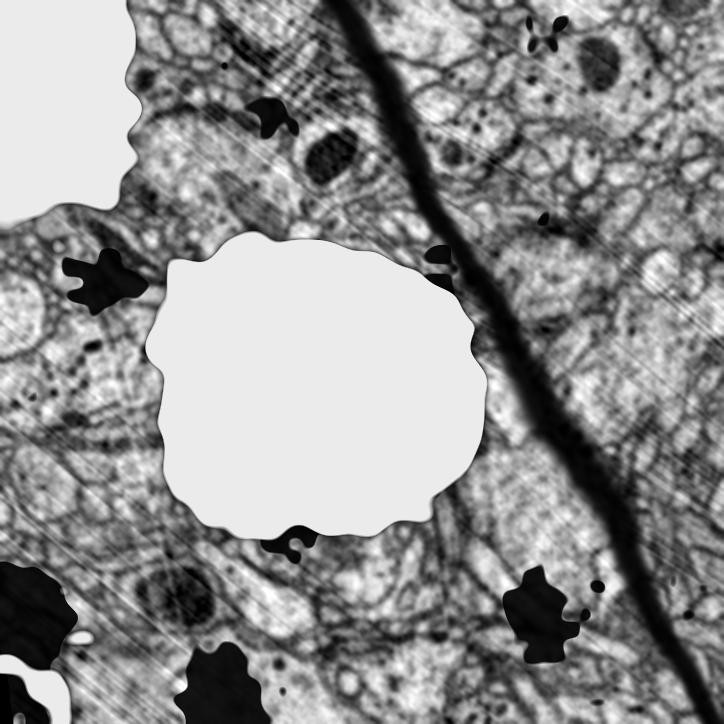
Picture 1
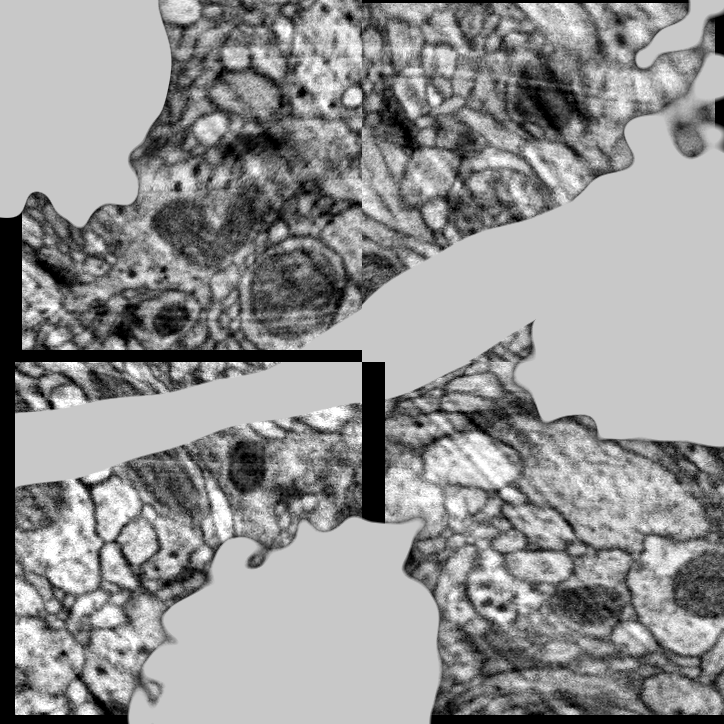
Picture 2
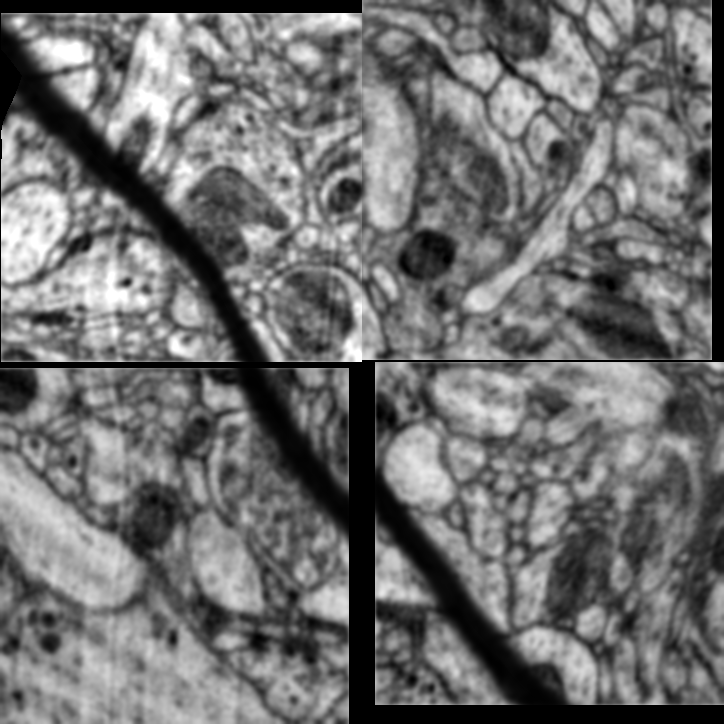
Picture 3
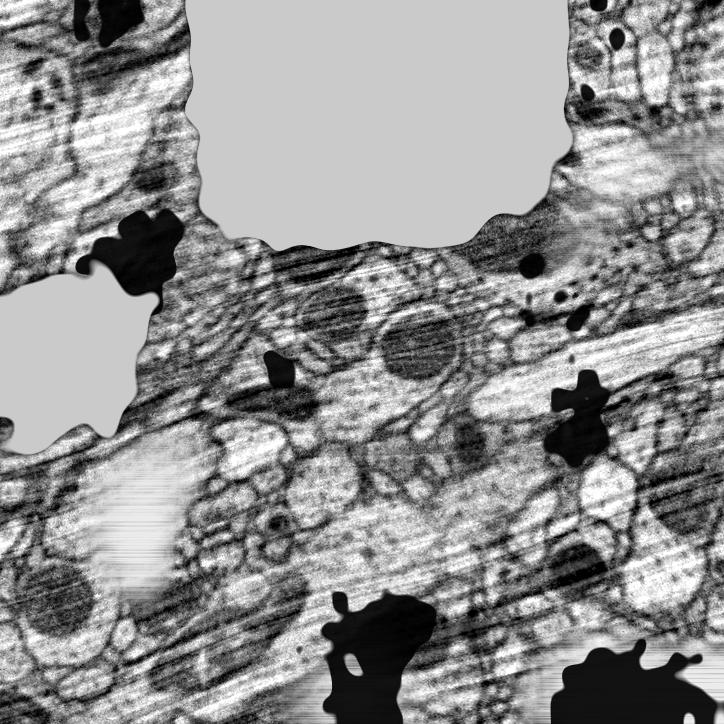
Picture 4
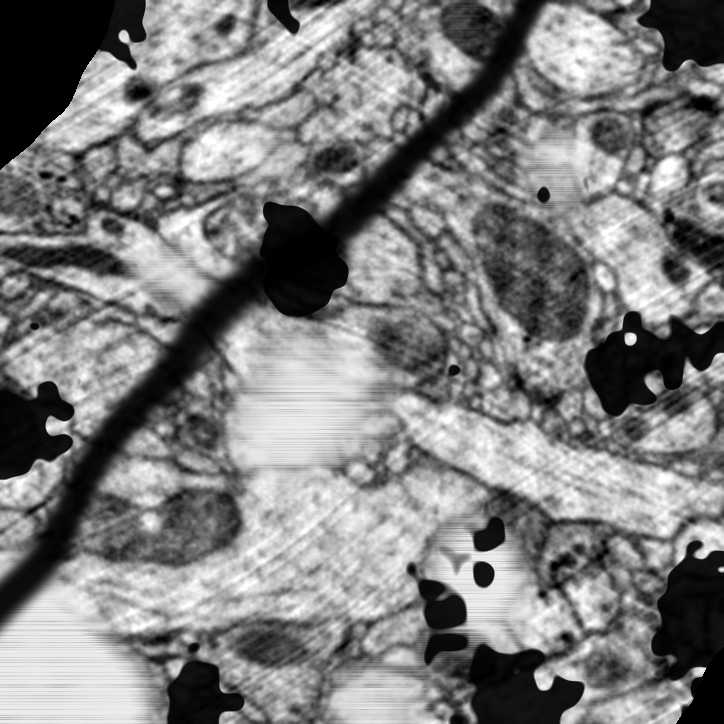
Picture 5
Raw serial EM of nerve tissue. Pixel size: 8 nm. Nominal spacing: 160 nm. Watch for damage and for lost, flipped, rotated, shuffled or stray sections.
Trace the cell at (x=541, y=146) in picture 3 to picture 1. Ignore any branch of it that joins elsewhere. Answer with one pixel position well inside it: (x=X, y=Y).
(x=432, y=104)

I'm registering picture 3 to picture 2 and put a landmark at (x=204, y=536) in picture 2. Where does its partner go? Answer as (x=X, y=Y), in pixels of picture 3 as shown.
(x=510, y=211)

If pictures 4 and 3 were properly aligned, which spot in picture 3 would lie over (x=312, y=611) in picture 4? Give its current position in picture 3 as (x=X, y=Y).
(x=635, y=394)

